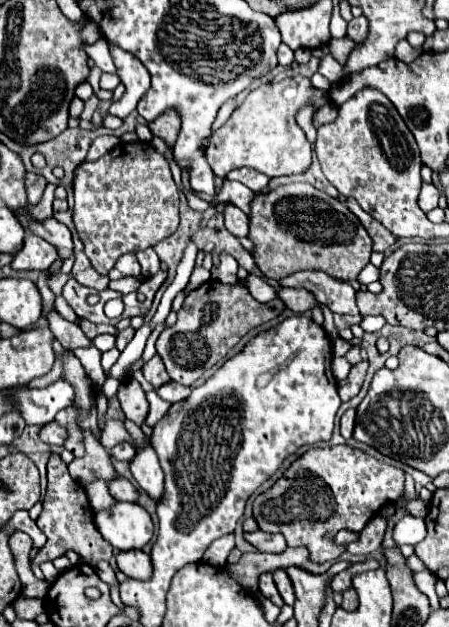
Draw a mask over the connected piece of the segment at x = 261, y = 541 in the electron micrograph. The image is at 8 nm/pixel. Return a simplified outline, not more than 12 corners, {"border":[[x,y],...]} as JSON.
{"border":[[262,530],[244,534],[260,552],[280,554],[286,550],[282,534]]}

